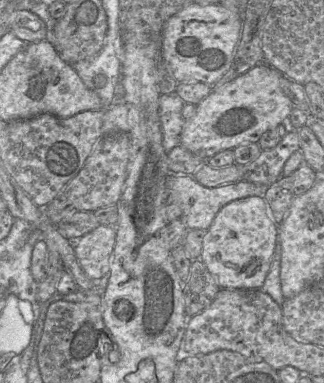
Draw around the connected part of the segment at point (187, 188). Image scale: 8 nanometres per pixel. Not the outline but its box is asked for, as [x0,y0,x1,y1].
[167,173,268,230]

